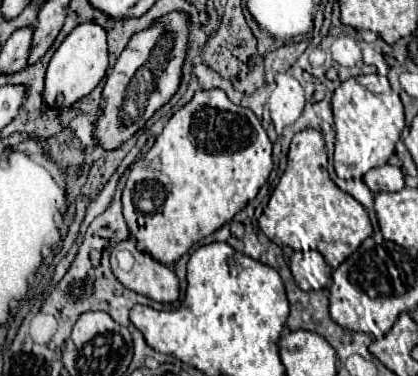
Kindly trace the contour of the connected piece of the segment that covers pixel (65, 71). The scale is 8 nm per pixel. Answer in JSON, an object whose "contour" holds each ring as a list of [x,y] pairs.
{"contour":[[[94,21],[78,25],[56,49],[50,59],[44,77],[44,91],[42,91],[42,105],[48,109],[68,109],[82,97],[86,97],[104,77],[108,67],[108,47],[106,47],[106,33]]]}

